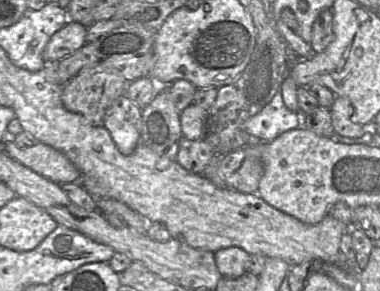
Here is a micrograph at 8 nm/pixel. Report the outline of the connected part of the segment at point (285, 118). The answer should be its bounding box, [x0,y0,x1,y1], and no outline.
[243,90,302,142]

